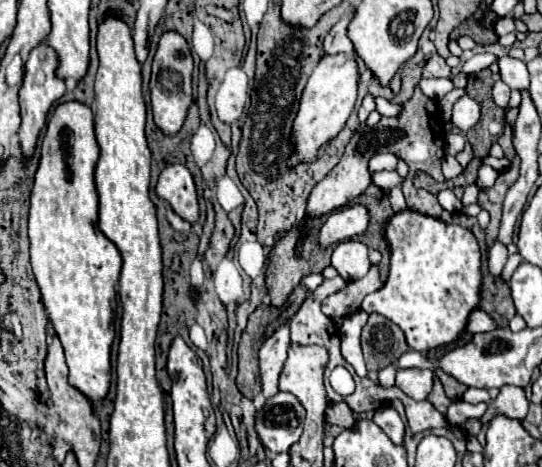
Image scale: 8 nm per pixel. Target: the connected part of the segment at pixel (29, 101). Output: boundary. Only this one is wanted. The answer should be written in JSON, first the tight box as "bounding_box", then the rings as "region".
{"bounding_box":[19,44,65,158],"region":[[[47,44],[37,46],[25,64],[25,78],[23,86],[19,90],[19,108],[21,108],[21,128],[19,128],[19,142],[21,142],[21,156],[31,158],[37,146],[37,138],[41,128],[47,122],[47,114],[51,106],[63,96],[65,82],[59,82],[55,78],[55,50],[51,50]]]}

